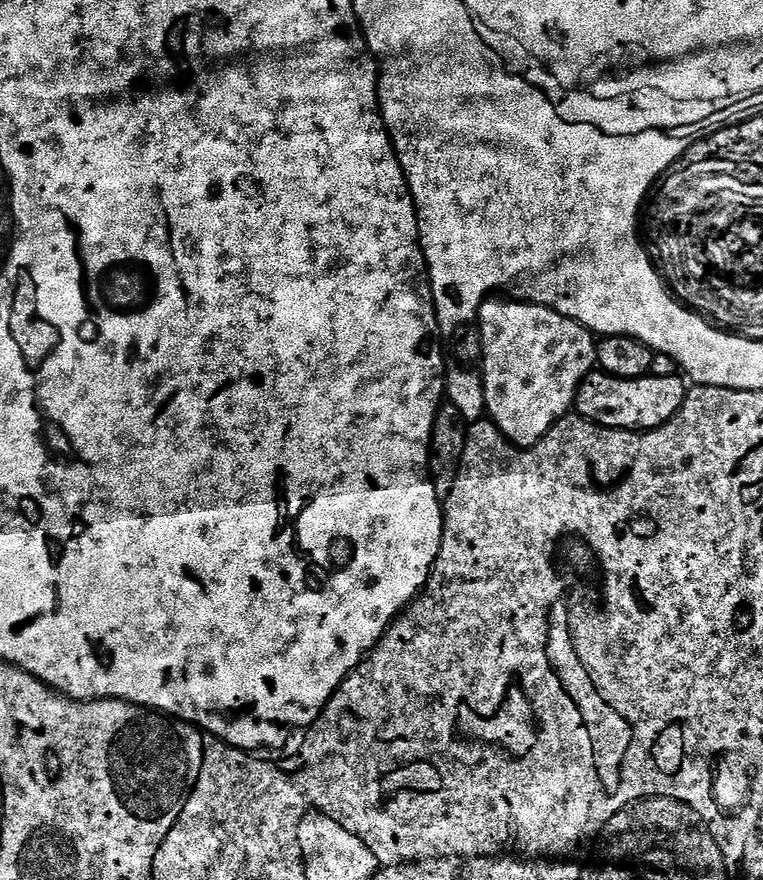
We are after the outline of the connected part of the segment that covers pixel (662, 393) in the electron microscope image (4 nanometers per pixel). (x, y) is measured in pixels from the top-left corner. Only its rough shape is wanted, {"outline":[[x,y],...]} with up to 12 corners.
{"outline":[[593,370],[574,408],[603,428],[651,430],[676,416],[679,375]]}

